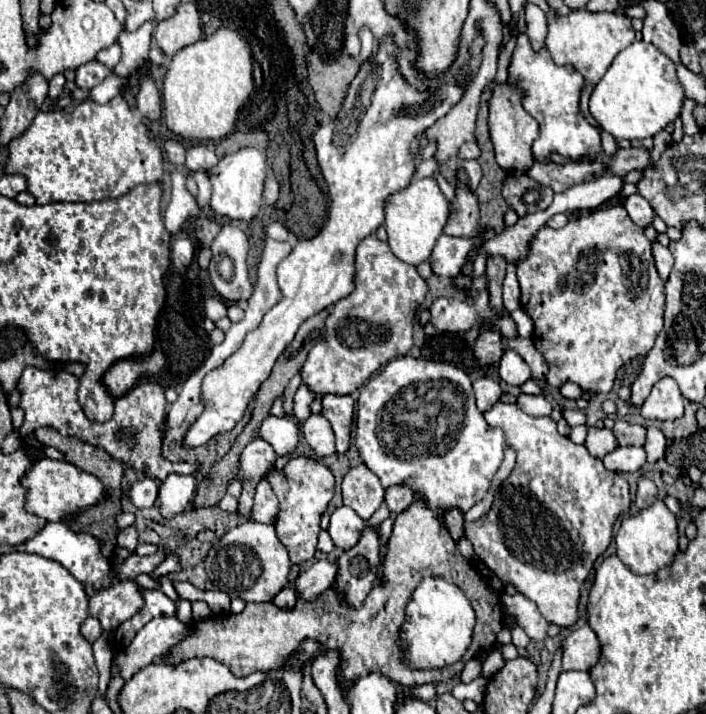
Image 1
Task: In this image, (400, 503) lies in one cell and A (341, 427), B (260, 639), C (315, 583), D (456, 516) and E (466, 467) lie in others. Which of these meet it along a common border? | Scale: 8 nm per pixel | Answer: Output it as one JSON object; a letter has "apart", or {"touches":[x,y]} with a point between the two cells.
{"A":"apart","B":{"touches":[407,507]},"C":"apart","D":"apart","E":{"touches":[403,486]}}

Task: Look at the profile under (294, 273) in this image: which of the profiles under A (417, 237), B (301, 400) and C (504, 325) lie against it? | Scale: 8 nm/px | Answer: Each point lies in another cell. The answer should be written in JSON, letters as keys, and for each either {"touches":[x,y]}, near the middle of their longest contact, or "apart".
{"A":{"touches":[390,196]},"B":"apart","C":"apart"}

